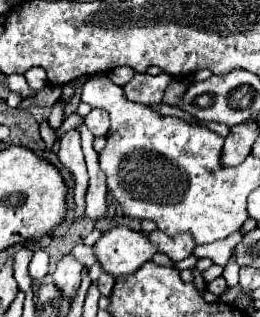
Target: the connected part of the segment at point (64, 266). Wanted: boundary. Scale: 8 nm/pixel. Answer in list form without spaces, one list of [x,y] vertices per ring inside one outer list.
[[[62,254],[62,258],[56,262],[56,268],[54,268],[54,282],[56,286],[62,290],[62,294],[66,298],[72,298],[76,294],[76,290],[80,288],[80,272],[82,272],[82,264],[70,254]]]

